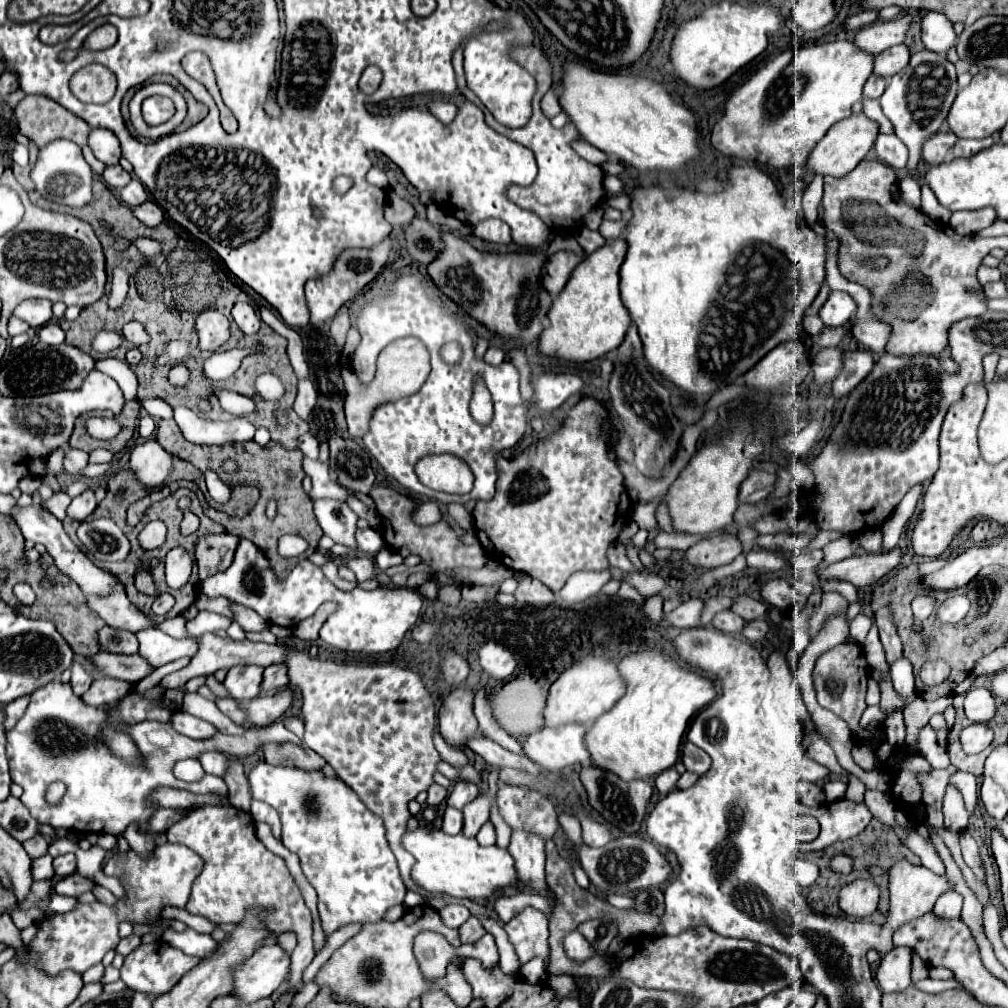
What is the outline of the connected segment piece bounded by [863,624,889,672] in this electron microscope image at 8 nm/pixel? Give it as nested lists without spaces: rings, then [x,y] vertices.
[[[873,624],[873,628],[867,634],[867,640],[863,644],[863,652],[865,652],[865,658],[867,658],[869,666],[873,666],[873,668],[877,668],[881,672],[889,670],[889,666],[885,662],[885,652],[881,648],[881,640],[879,640],[879,632],[877,632],[875,624]]]

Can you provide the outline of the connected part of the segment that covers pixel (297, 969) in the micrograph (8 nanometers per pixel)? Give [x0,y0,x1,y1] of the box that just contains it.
[167,806,315,1002]

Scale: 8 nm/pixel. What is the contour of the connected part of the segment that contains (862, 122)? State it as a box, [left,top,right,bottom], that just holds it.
[805,114,879,178]

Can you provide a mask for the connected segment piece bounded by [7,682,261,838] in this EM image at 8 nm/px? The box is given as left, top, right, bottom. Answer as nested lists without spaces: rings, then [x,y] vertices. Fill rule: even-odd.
[[[49,682],[41,690],[31,694],[29,708],[17,726],[7,734],[7,760],[9,774],[15,784],[23,788],[21,802],[31,810],[41,824],[49,824],[53,828],[67,828],[79,834],[111,834],[121,838],[129,824],[137,824],[137,830],[143,834],[149,828],[151,816],[159,810],[157,804],[147,802],[155,788],[179,788],[195,794],[215,792],[227,794],[227,786],[223,778],[203,776],[199,782],[181,782],[173,778],[175,762],[183,758],[199,758],[203,752],[223,752],[233,758],[251,756],[259,750],[259,742],[251,742],[253,728],[243,736],[225,736],[217,734],[209,740],[193,740],[181,736],[173,730],[171,724],[163,722],[141,722],[131,728],[125,728],[137,742],[145,766],[125,766],[119,758],[113,758],[105,744],[101,742],[101,722],[105,720],[103,708],[85,706],[79,696],[73,694],[71,684]],[[61,780],[67,786],[65,798],[57,806],[49,806],[45,802],[45,790],[51,782]]]

